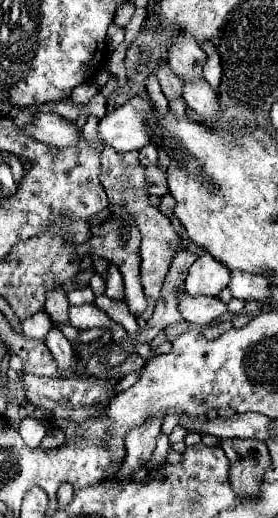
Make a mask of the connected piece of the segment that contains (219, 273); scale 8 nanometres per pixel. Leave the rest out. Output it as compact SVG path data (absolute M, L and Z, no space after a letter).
M205 254L191 264L185 280L185 292L191 296L217 296L227 288L227 284L229 268L225 268L225 264L221 264L219 260L213 260L213 256Z

